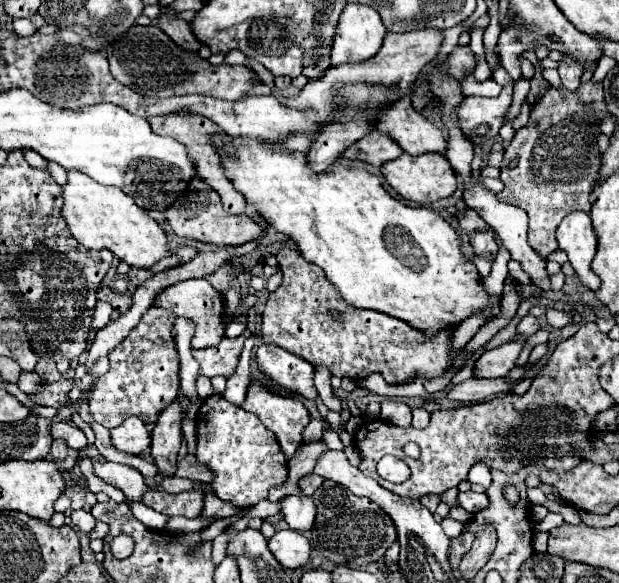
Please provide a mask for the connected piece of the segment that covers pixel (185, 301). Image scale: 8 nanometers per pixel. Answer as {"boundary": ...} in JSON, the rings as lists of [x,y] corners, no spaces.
{"boundary":[[[203,278],[199,280],[185,280],[179,282],[175,286],[169,286],[167,290],[163,290],[157,298],[155,304],[161,308],[167,308],[171,312],[175,312],[177,316],[185,316],[195,320],[197,330],[195,336],[191,340],[191,348],[199,350],[199,348],[211,348],[215,344],[219,344],[225,338],[225,322],[223,322],[223,296]]]}

